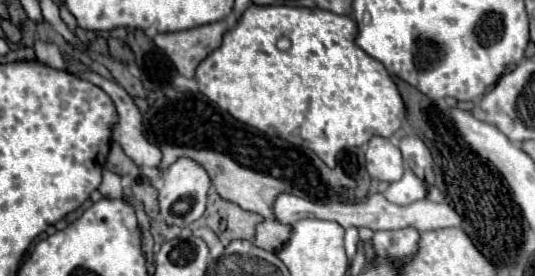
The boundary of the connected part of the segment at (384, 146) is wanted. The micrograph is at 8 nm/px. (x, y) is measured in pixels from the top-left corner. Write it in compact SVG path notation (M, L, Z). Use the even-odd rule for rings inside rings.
M374 136L366 144L366 168L374 180L396 182L404 174L404 160L400 148L384 136Z

